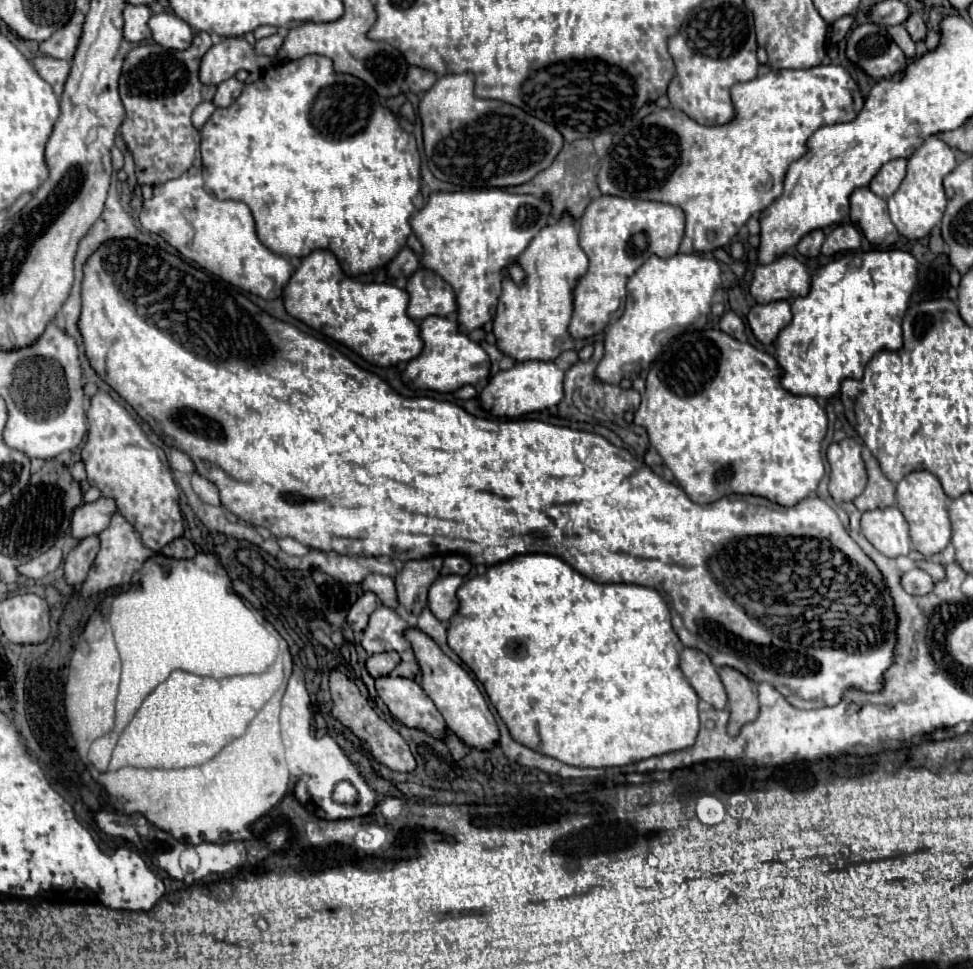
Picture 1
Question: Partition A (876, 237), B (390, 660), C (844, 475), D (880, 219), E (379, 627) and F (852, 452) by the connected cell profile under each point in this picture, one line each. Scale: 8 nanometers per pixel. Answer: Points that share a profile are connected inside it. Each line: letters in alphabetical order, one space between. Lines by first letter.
A D
B
C F
E

